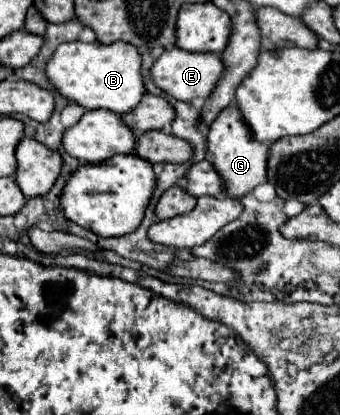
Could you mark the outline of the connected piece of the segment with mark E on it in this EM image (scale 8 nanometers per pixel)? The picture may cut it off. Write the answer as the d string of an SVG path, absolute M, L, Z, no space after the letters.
M166 49L160 59L154 61L150 67L152 83L162 89L166 95L178 99L178 101L194 101L194 99L206 99L208 93L216 87L216 81L220 79L220 73L224 69L224 63L216 53L184 53L182 49Z

